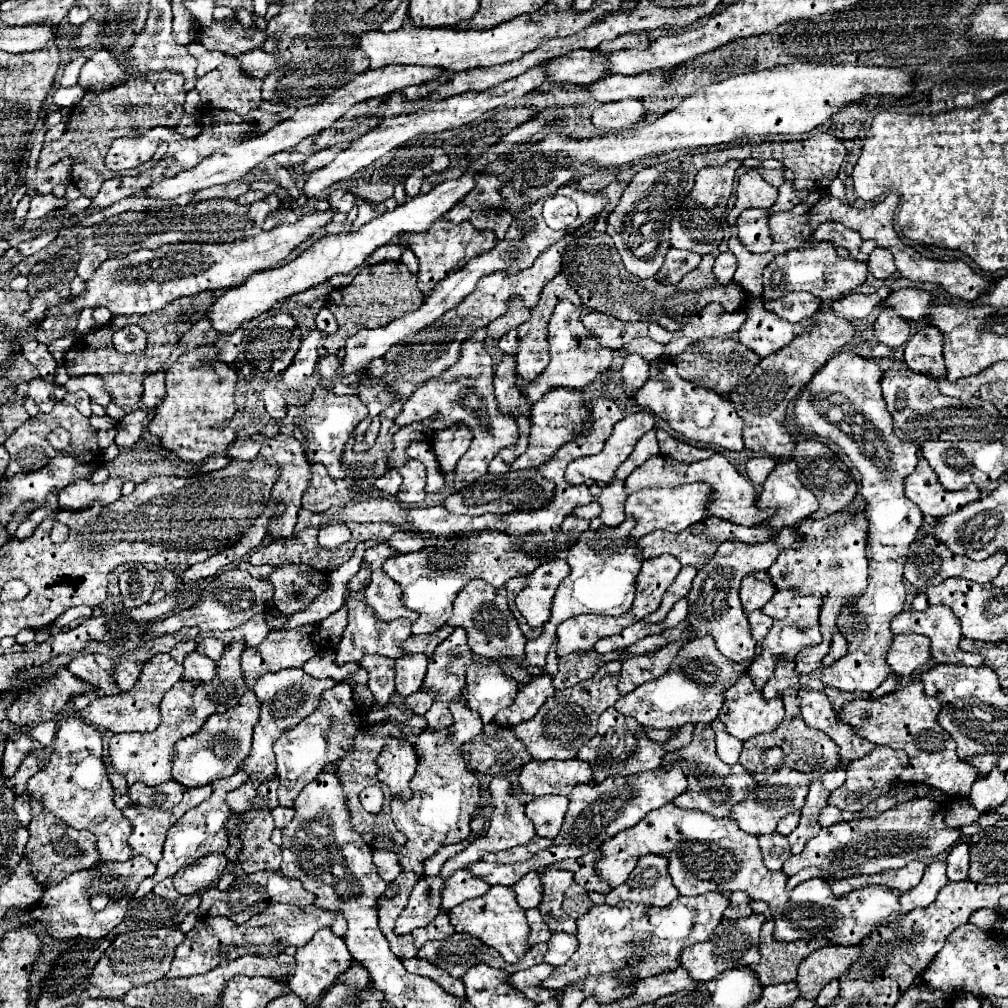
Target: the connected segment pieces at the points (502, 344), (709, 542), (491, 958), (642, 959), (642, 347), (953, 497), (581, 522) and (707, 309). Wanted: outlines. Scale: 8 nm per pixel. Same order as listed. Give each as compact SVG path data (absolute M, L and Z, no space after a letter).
M510 330L506 336L500 338L498 348L500 348L504 354L516 356L516 344L518 344L518 340L516 340L516 330Z
M712 514L706 516L706 518L702 520L702 524L706 526L702 534L694 534L692 528L686 528L686 530L680 532L680 534L652 532L652 534L648 534L648 536L644 536L644 538L638 540L638 548L640 548L640 550L638 550L636 554L638 554L642 560L656 558L656 556L660 556L660 554L672 554L672 556L676 556L676 558L680 560L682 566L692 564L692 566L696 566L696 568L702 568L702 566L706 564L706 560L714 556L716 548L718 548L724 540L740 540L740 542L746 542L746 544L756 544L756 542L764 542L764 540L774 532L772 528L766 528L766 526L762 526L762 528L750 526L750 528L748 528L748 526L740 526L740 524L730 524L728 520L720 520L720 518L712 516Z
M452 934L450 938L446 938L446 940L436 940L436 942L426 942L420 950L418 950L418 958L426 958L428 962L432 962L432 964L436 964L438 968L444 968L450 976L454 976L454 978L462 978L464 976L464 972L468 970L468 968L472 968L474 964L480 964L480 962L484 962L484 964L488 964L488 966L492 966L492 968L500 968L500 970L506 970L506 972L516 972L516 970L524 970L524 968L528 968L528 966L534 966L534 964L538 964L538 962L542 962L542 956L544 956L544 950L548 950L548 946L546 944L536 944L536 948L530 948L528 952L526 952L526 956L520 960L520 962L516 962L516 964L508 964L498 952L492 952L492 950L488 950L488 948L484 948L484 944L480 944L480 940L476 940L476 938L472 938L472 936L468 936L468 934Z
M706 892L700 896L678 896L668 906L644 906L628 902L628 906L608 906L594 904L582 918L578 918L578 950L572 958L554 968L544 988L560 990L588 974L618 972L620 968L632 966L640 972L640 980L648 976L658 976L660 972L676 970L676 960L680 950L696 942L710 940L714 928L722 920L722 912L728 906L728 894Z
M632 340L618 350L618 356L626 356L632 352L640 354L648 362L654 362L664 356L664 344L656 344L654 340Z
M920 458L920 464L916 470L908 476L908 482L904 484L906 496L920 506L924 516L940 518L946 514L956 512L964 504L978 500L982 496L982 490L974 484L962 488L962 490L944 490L944 486L938 482L934 470L928 466L924 458Z
M570 514L570 516L566 516L566 520L564 520L564 524L562 524L562 532L568 534L572 542L576 542L576 538L578 538L582 532L588 530L588 524L590 524L590 520L586 520L586 518L576 518L576 516Z
M708 304L692 317L682 331L691 341L705 337L732 336L746 322L746 312L738 310L734 314L726 312L720 304Z

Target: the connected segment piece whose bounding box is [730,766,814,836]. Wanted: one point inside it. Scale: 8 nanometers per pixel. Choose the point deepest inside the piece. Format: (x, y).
(771, 799)

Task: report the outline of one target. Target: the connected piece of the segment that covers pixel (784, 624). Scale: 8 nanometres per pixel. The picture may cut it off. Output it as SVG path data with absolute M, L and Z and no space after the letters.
M778 590L772 600L762 608L766 612L766 616L770 616L774 620L768 636L762 642L762 656L756 658L752 662L752 666L748 668L748 674L752 676L756 688L762 688L766 684L766 680L772 676L774 666L776 666L776 658L780 654L794 658L802 648L806 646L816 646L822 642L822 634L820 634L820 608L822 608L822 596L820 594L812 594L812 596L800 596L798 590Z

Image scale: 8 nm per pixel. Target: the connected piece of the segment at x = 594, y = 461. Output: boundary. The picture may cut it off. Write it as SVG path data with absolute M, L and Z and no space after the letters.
M650 412L626 416L624 420L620 420L620 424L616 424L602 454L574 460L566 468L566 482L582 484L586 480L612 480L616 468L630 456L636 442L646 432L650 432L652 426L654 418Z

